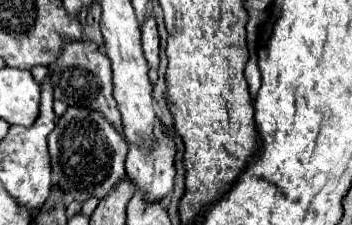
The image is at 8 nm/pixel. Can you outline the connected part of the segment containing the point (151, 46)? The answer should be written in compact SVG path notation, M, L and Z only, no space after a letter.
M149 18L141 26L141 42L143 42L143 54L147 58L149 68L159 66L159 34L157 34L157 24L153 18Z

